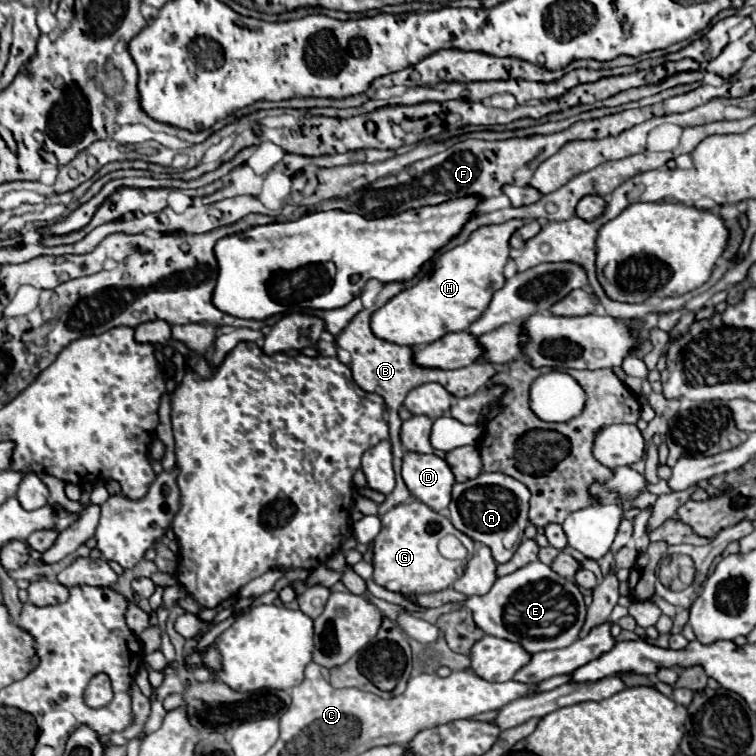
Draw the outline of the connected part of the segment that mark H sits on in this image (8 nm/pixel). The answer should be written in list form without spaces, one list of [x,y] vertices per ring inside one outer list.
[[[511,219],[501,225],[479,227],[467,243],[445,251],[429,277],[395,295],[387,305],[371,317],[371,329],[379,339],[397,345],[429,345],[451,331],[465,331],[473,325],[491,303],[491,295],[503,287],[503,267],[509,259],[509,239],[523,225],[521,219]]]

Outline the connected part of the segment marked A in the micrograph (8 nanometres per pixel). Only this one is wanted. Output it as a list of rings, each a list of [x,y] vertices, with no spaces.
[[[483,471],[479,477],[469,479],[467,483],[455,483],[453,499],[449,503],[449,519],[459,531],[469,535],[473,541],[487,545],[497,563],[507,563],[521,545],[525,527],[529,523],[529,497],[529,489],[517,479],[511,479],[509,475],[497,471]]]

